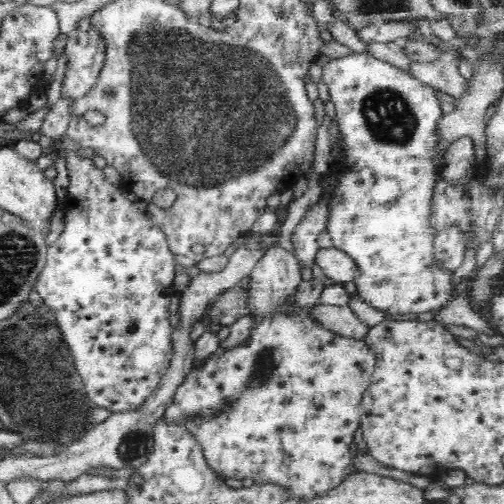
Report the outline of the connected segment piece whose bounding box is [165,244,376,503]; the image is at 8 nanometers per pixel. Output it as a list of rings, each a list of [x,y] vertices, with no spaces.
[[[274,244],[270,248],[265,248],[265,253],[257,262],[257,265],[250,274],[250,283],[245,289],[249,299],[249,314],[255,320],[255,326],[249,338],[240,346],[231,348],[224,352],[214,353],[212,360],[196,370],[190,372],[180,388],[176,391],[174,400],[165,410],[165,418],[175,420],[186,426],[186,429],[194,435],[194,439],[202,445],[203,455],[207,463],[215,472],[219,472],[224,479],[236,478],[242,481],[245,478],[253,479],[253,482],[273,482],[281,484],[289,490],[292,499],[297,499],[300,503],[306,500],[312,500],[318,494],[324,494],[326,490],[336,488],[342,480],[348,478],[354,472],[353,459],[350,456],[350,444],[354,441],[354,433],[358,430],[360,424],[360,403],[362,402],[363,392],[366,392],[372,376],[375,372],[376,358],[375,354],[368,348],[365,340],[350,339],[343,335],[338,335],[330,331],[314,318],[314,308],[298,307],[296,305],[296,291],[302,282],[301,265],[295,257],[295,253]]]

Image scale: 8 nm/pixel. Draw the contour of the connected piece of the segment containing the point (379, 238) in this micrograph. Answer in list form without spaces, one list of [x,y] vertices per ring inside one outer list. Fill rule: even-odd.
[[[353,52],[343,58],[330,59],[330,62],[322,67],[322,72],[322,79],[327,84],[331,102],[335,107],[337,126],[343,135],[342,138],[345,143],[343,146],[345,157],[335,160],[339,183],[329,202],[330,216],[327,231],[330,233],[333,247],[345,252],[352,257],[354,262],[357,262],[359,275],[353,281],[363,302],[391,315],[405,315],[409,313],[420,315],[440,310],[443,306],[449,304],[449,299],[453,293],[452,285],[450,285],[452,272],[446,271],[444,267],[440,267],[440,261],[436,261],[434,255],[432,255],[432,244],[434,244],[435,236],[432,233],[432,229],[430,229],[432,190],[434,190],[434,182],[438,178],[438,168],[442,165],[432,163],[432,154],[434,154],[434,146],[436,146],[436,124],[438,124],[438,120],[440,120],[444,110],[440,107],[441,102],[430,85],[424,84],[421,80],[414,78],[409,72],[397,68],[389,62],[374,58],[368,52]]]

